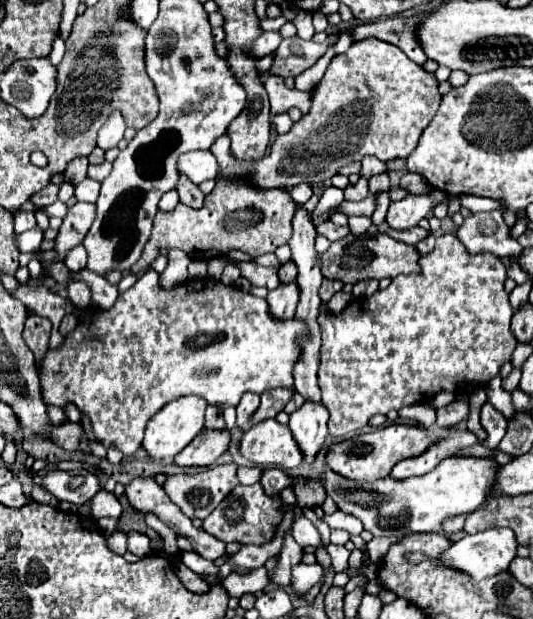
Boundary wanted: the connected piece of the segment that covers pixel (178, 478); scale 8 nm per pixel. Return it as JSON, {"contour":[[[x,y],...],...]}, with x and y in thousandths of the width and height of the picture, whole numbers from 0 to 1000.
{"contour":[[[428,748],[428,751],[409,751],[409,754],[390,754],[375,764],[334,764],[334,767],[319,767],[308,780],[308,793],[311,800],[341,822],[341,829],[349,829],[356,838],[383,838],[398,829],[398,822],[409,819],[409,813],[424,803],[424,796],[432,796],[443,784],[447,784],[447,771],[443,771],[443,748]]]}

